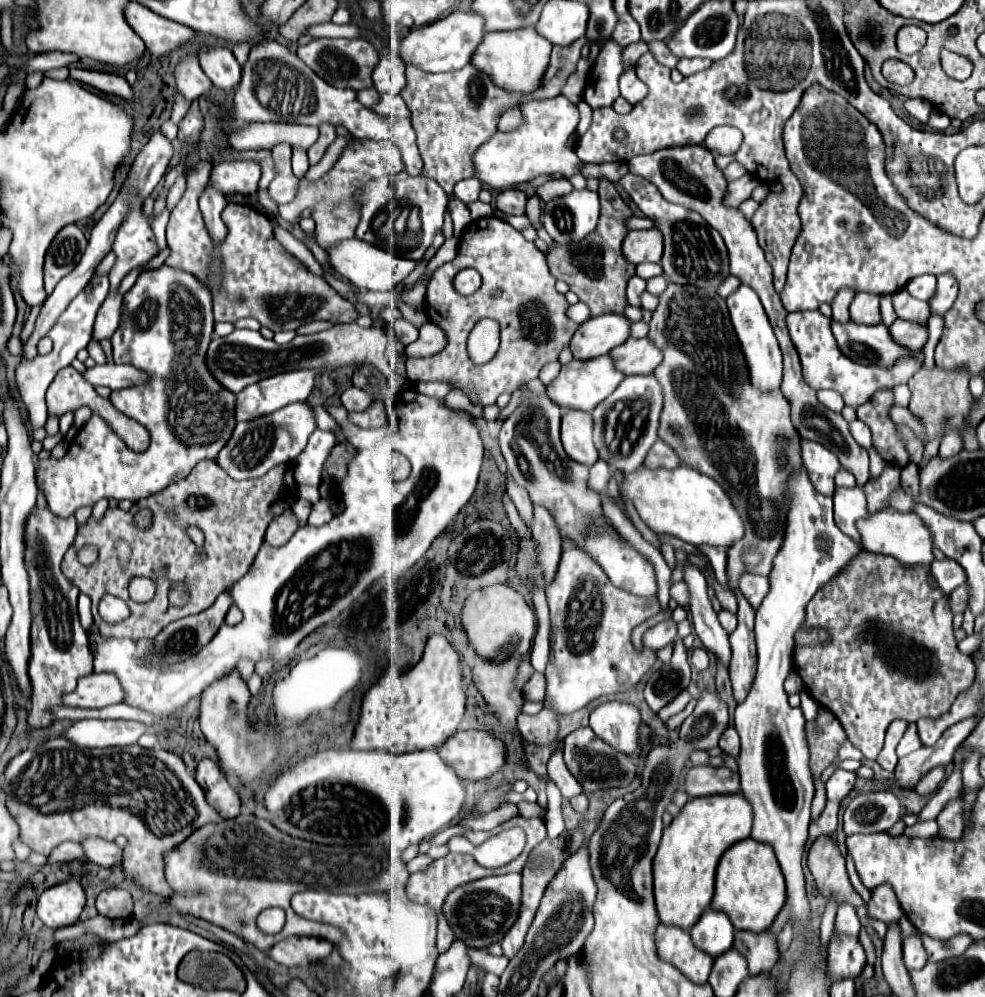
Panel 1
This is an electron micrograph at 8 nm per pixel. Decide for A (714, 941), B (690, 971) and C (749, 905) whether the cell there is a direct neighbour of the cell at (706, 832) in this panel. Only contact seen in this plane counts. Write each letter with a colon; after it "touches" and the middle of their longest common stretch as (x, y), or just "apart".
A: touches (698, 918)
B: touches (675, 926)
C: touches (717, 865)

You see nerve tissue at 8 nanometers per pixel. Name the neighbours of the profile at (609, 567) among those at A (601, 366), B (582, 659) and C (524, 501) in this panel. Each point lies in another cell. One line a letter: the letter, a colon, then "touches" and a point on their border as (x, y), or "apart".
A: touches (554, 402)
B: touches (605, 573)
C: touches (522, 487)

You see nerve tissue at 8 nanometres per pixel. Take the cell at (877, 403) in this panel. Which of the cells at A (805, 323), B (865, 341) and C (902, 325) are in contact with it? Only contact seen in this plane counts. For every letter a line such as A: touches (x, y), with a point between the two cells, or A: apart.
A: touches (873, 394)
B: apart
C: apart

